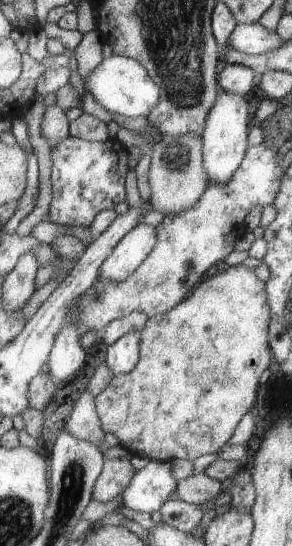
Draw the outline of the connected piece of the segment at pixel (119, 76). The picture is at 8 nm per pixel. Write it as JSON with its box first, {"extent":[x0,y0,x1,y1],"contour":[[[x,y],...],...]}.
{"extent":[83,54,161,119],"contour":[[[112,54],[109,58],[104,58],[91,72],[91,76],[87,76],[83,81],[85,90],[91,92],[101,106],[121,116],[143,116],[148,119],[161,100],[161,87],[153,80],[144,64],[124,55]]]}

